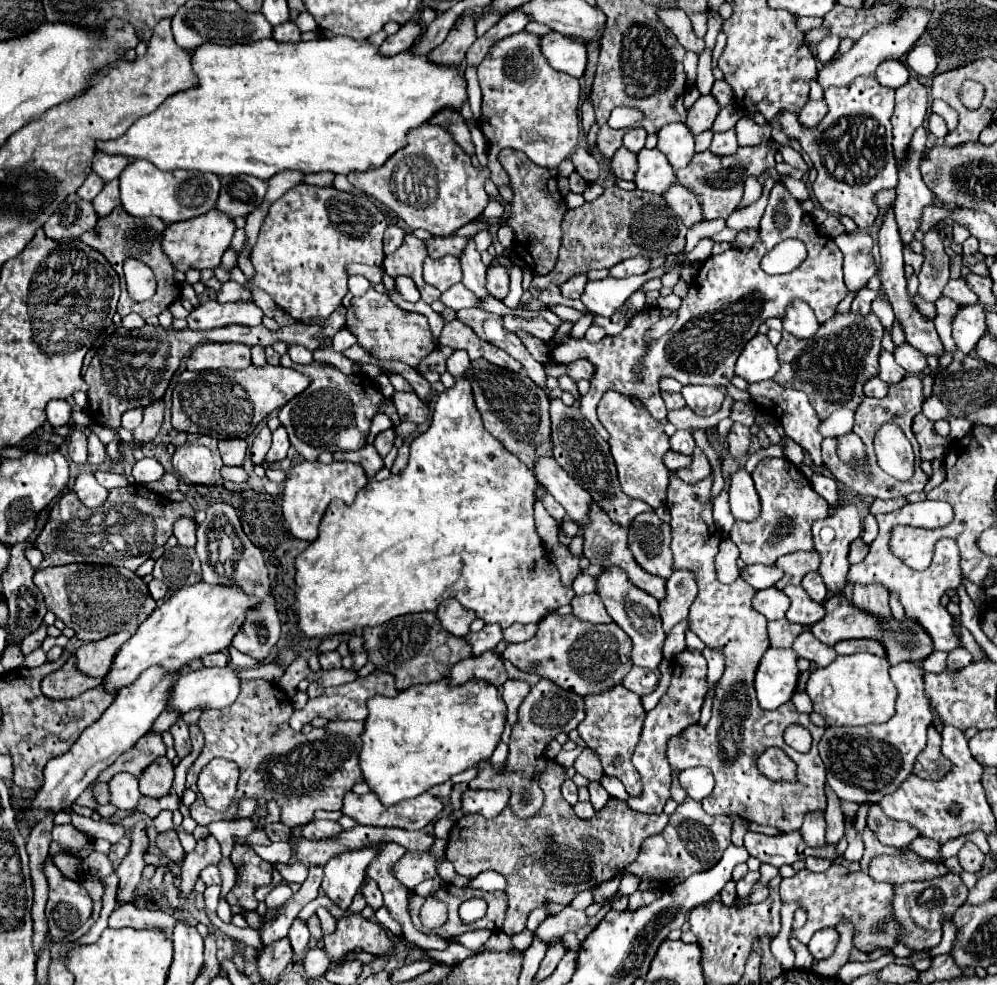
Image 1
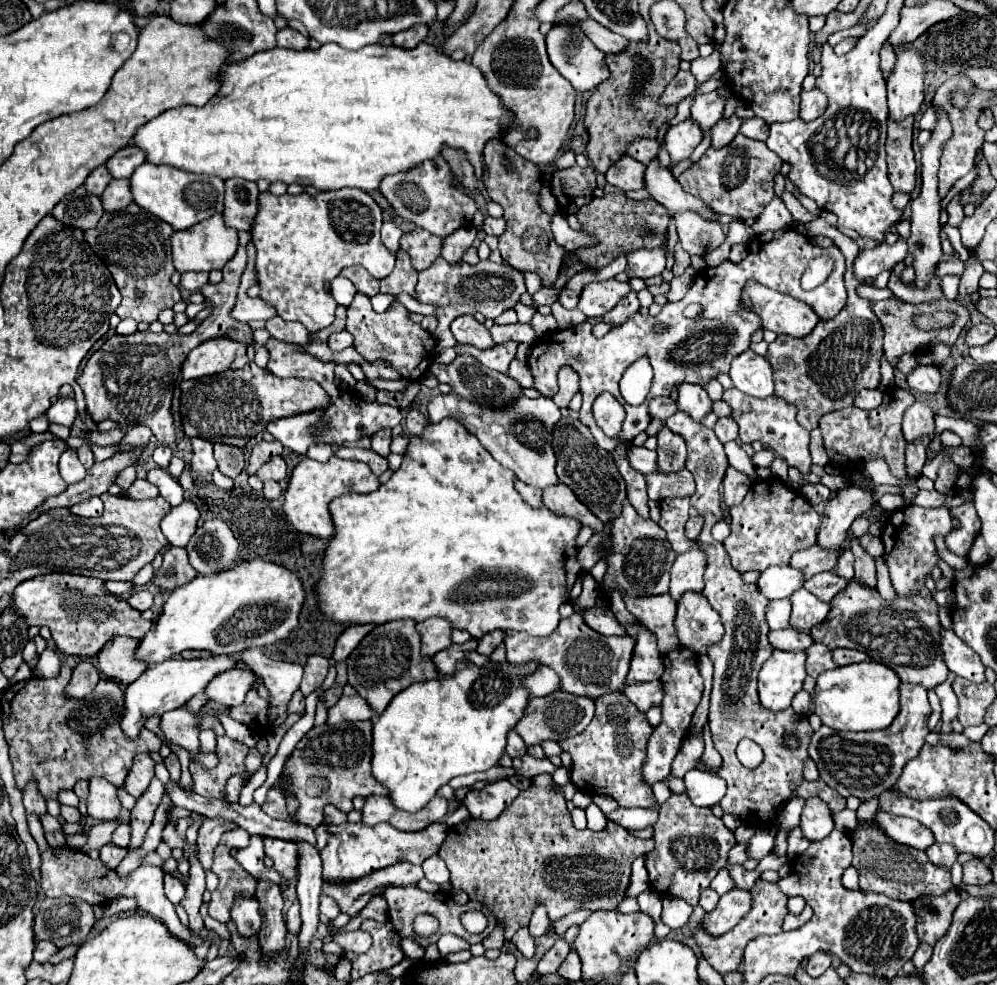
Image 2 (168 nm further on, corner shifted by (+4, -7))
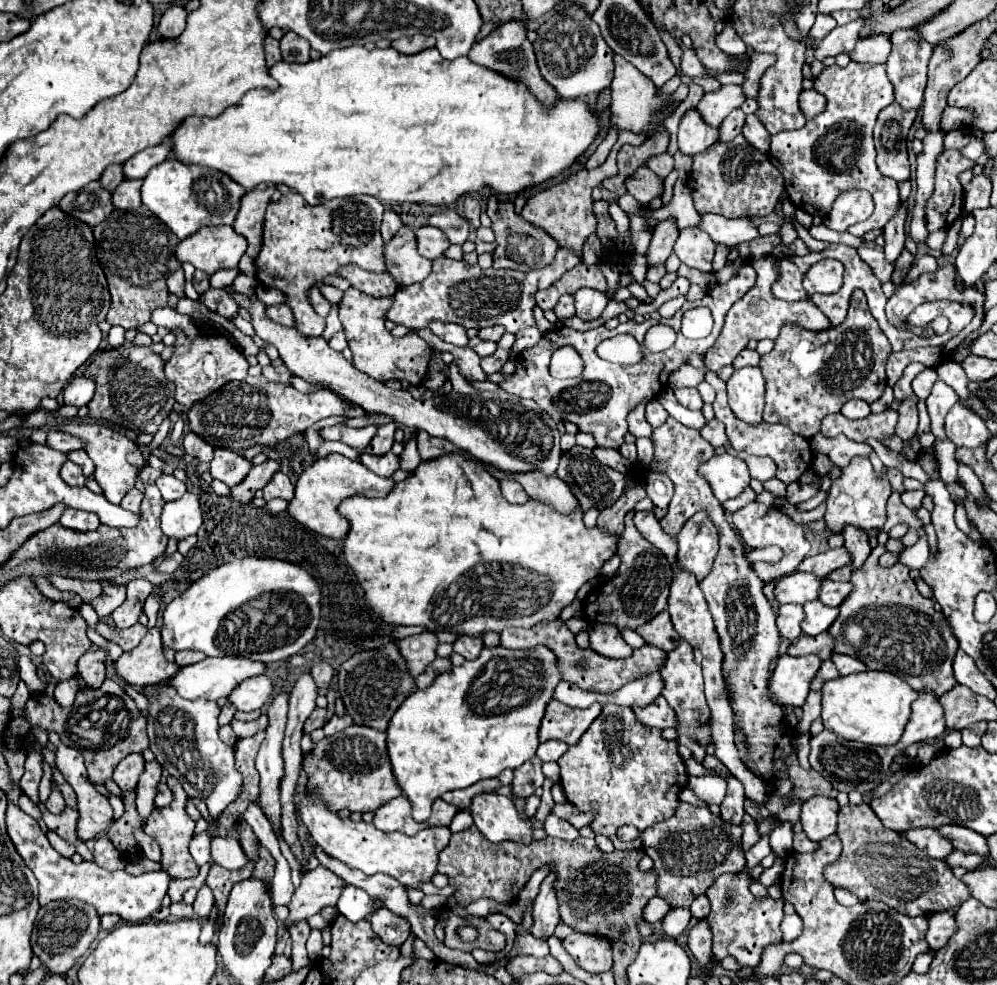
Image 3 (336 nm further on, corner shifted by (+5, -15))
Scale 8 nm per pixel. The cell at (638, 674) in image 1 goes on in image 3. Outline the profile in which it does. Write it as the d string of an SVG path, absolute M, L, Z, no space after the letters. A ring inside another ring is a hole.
M658 696L652 704L648 706L634 706L632 708L636 718L644 724L644 726L652 726L652 728L668 728L668 726L676 726L676 716L674 710L668 706L664 696Z

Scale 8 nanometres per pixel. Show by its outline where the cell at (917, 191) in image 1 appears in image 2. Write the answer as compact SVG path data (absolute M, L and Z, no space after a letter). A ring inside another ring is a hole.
M907 116L901 120L901 124L895 124L891 118L887 120L887 164L889 164L889 180L895 190L899 192L913 192L915 188L915 156L911 148L913 138L913 116Z

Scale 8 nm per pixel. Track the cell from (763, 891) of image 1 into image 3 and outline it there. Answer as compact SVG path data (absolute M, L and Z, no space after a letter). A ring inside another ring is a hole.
M706 918L700 920L700 922L690 930L688 948L690 948L690 952L694 954L694 958L696 958L700 964L710 962L710 956L712 956L712 930L710 930L710 922L708 922Z

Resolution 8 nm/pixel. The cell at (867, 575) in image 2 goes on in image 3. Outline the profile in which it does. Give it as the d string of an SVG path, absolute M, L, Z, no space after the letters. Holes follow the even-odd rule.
M846 528L846 532L842 532L842 536L844 536L844 548L852 556L852 568L854 570L862 568L862 564L866 562L866 558L872 552L872 548L868 544L868 534L862 528Z

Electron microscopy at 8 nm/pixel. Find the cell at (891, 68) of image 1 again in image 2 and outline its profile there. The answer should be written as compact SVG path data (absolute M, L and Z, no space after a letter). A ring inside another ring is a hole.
M885 42L883 48L881 48L881 68L883 68L885 76L889 76L893 64L895 64L895 48L891 48L891 46Z

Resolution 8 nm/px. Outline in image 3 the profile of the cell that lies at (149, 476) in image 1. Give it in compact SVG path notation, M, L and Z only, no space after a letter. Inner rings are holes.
M168 474L160 476L156 480L156 486L158 486L164 502L174 502L180 496L184 496L184 492L186 492L186 484L182 484L180 480L176 480L174 476L168 476Z

